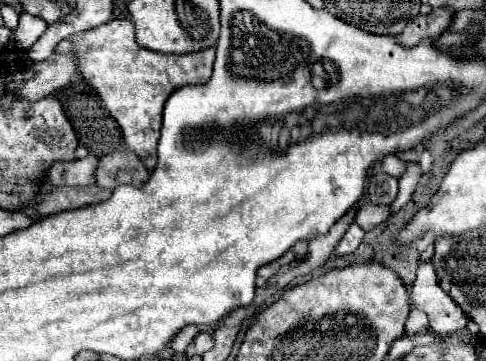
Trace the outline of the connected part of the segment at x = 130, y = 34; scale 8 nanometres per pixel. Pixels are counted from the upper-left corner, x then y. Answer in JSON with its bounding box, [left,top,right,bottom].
[55,19,215,171]

